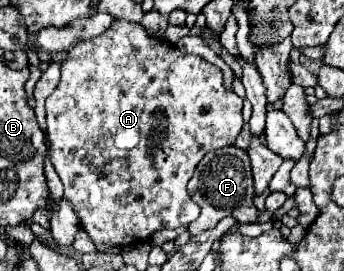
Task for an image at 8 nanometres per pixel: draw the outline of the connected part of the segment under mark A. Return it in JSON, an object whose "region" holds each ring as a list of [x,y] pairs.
{"region":[[[116,20],[116,24],[108,32],[104,32],[104,36],[84,40],[68,52],[68,58],[62,62],[60,84],[46,98],[46,124],[48,124],[48,144],[50,144],[48,156],[64,184],[64,198],[74,206],[80,226],[88,232],[90,240],[96,244],[96,250],[108,252],[112,248],[122,248],[122,246],[130,246],[136,242],[144,242],[162,228],[178,228],[178,226],[186,226],[192,220],[196,220],[200,214],[200,206],[192,202],[186,190],[186,184],[192,178],[196,164],[202,160],[206,152],[234,144],[244,122],[242,122],[242,98],[234,90],[228,90],[224,86],[224,76],[220,68],[204,62],[200,56],[178,50],[174,44],[166,40],[148,36],[142,24],[128,24],[124,20]]]}

